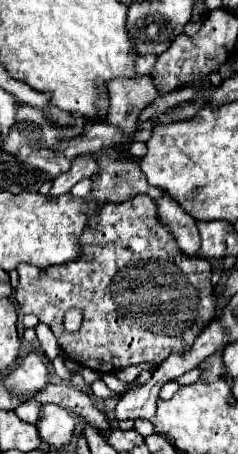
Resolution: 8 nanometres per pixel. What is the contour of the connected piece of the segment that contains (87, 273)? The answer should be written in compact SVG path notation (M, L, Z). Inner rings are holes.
M136 195L130 201L122 201L122 205L102 205L98 215L88 219L80 237L80 249L84 251L82 257L66 265L38 269L36 265L22 263L16 267L20 277L16 287L18 307L24 313L34 313L52 329L70 361L90 367L96 373L112 373L144 361L160 365L170 353L186 353L198 333L212 321L216 295L210 283L210 263L202 257L182 257L168 227L158 221L156 203L150 197ZM134 239L140 239L142 245L132 247L132 243L138 243ZM72 307L84 315L76 333L64 329L64 315Z

